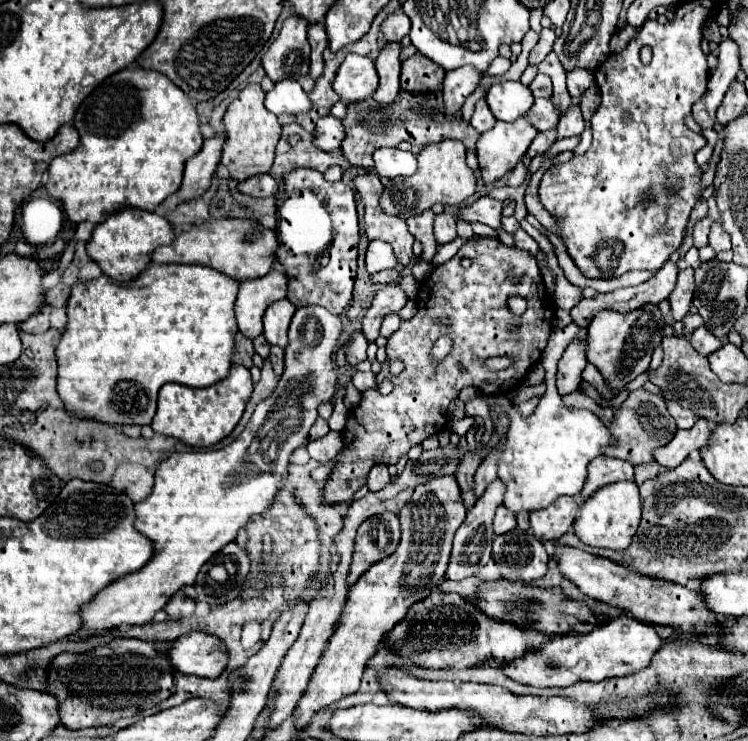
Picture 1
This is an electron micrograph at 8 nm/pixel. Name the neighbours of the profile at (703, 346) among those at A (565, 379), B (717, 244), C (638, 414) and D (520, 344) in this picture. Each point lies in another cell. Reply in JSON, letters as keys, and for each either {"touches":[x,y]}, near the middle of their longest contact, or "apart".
{"A":"apart","B":"apart","C":"apart","D":"apart"}

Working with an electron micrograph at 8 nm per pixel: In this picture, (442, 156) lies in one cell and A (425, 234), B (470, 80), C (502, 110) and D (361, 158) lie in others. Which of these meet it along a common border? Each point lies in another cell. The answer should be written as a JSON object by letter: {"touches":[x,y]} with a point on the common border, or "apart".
{"A":{"touches":[418,214]},"B":"apart","C":"apart","D":{"touches":[447,139]}}

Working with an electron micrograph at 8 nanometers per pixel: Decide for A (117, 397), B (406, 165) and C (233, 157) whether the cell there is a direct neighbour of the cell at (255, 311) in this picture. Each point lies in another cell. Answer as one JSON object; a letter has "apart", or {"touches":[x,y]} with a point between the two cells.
{"A":{"touches":[234,308]},"B":"apart","C":"apart"}

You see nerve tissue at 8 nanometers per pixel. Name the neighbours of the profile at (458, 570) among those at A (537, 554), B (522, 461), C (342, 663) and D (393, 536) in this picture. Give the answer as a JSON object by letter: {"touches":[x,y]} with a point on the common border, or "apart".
{"A":{"touches":[491,546]},"B":{"touches":[505,487]},"C":{"touches":[452,544]},"D":"apart"}

